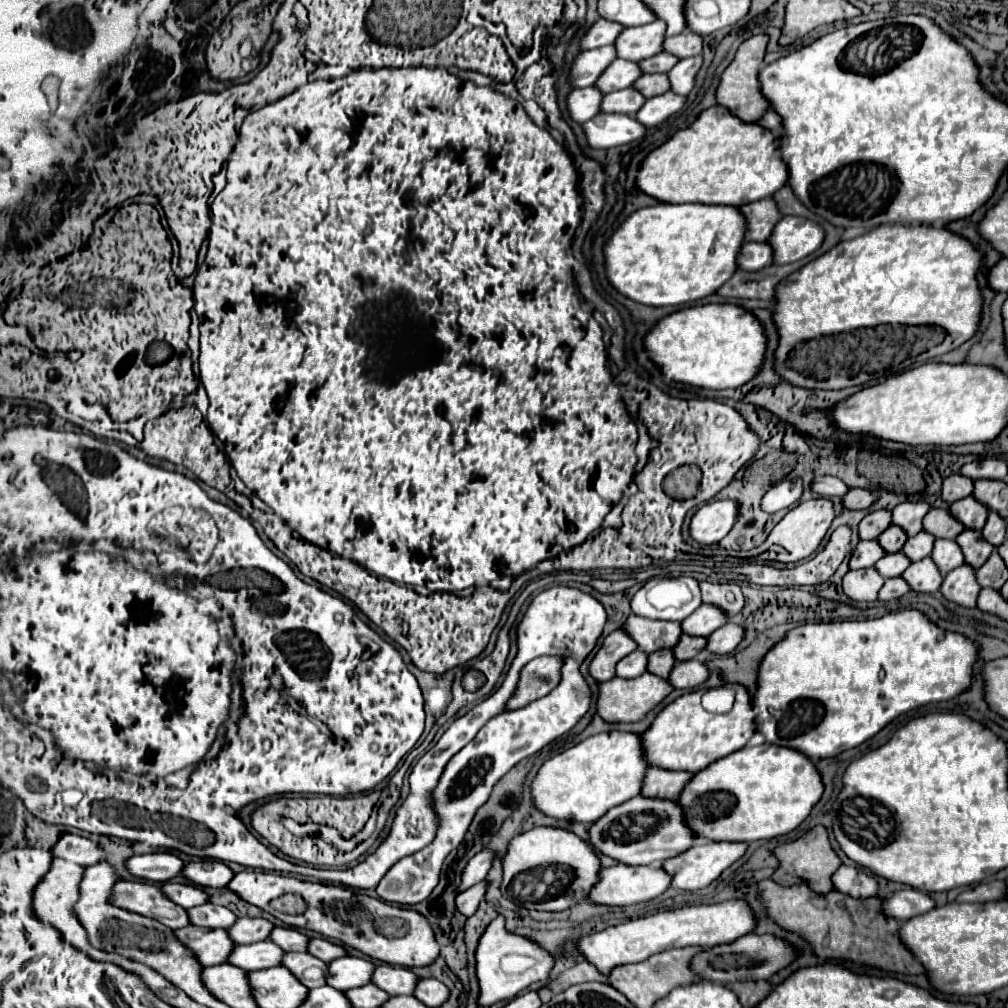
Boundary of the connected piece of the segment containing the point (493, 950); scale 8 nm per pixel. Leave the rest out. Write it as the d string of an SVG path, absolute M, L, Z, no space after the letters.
M496 917L492 923L488 923L476 947L476 979L480 985L478 1005L486 1007L498 1001L514 999L518 993L526 991L532 983L546 981L552 965L554 965L552 955L548 955L544 949L528 941L526 937L506 931L504 917Z

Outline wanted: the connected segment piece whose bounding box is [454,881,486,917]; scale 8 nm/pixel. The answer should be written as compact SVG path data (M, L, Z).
M486 881L478 883L478 885L462 891L462 893L458 893L456 899L454 899L456 909L458 909L464 917L474 915L476 909L478 909L478 905L480 905L480 901L482 901L482 897L484 897L484 891L486 891Z

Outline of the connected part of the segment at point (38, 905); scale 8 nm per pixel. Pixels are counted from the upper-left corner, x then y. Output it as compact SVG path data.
M54 859L54 863L50 865L48 873L42 877L42 881L34 887L34 899L32 899L32 913L38 921L52 925L58 933L60 939L64 939L66 943L70 943L72 947L84 951L90 959L94 961L102 961L104 959L104 951L88 951L88 943L86 943L86 935L82 935L82 927L78 927L78 923L74 923L74 915L70 915L70 903L74 903L74 887L78 885L78 875L82 875L82 865L74 865L74 863L66 863L62 859Z

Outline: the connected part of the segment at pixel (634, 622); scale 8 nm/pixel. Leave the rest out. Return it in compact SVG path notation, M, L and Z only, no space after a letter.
M630 615L620 629L636 643L638 651L644 653L652 653L658 649L672 649L682 635L682 631L678 631L678 623L654 621L636 615Z

